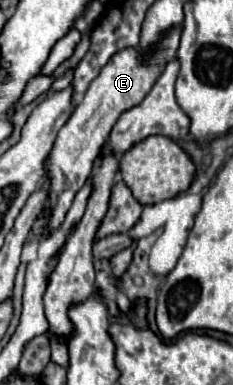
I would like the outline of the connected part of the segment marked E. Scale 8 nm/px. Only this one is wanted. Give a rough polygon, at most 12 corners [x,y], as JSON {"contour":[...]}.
{"contour":[[180,29],[140,59],[118,51],[48,159],[58,227],[120,115],[176,55]]}

